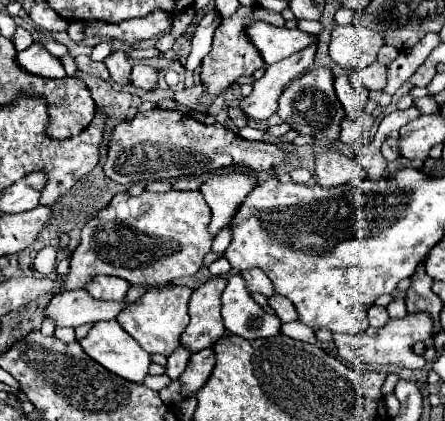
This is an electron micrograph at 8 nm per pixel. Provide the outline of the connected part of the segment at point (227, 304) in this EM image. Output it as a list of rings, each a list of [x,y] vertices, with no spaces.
[[[231,275],[221,296],[223,325],[233,335],[243,339],[273,337],[281,331],[277,315],[265,313],[245,291],[241,275]]]

